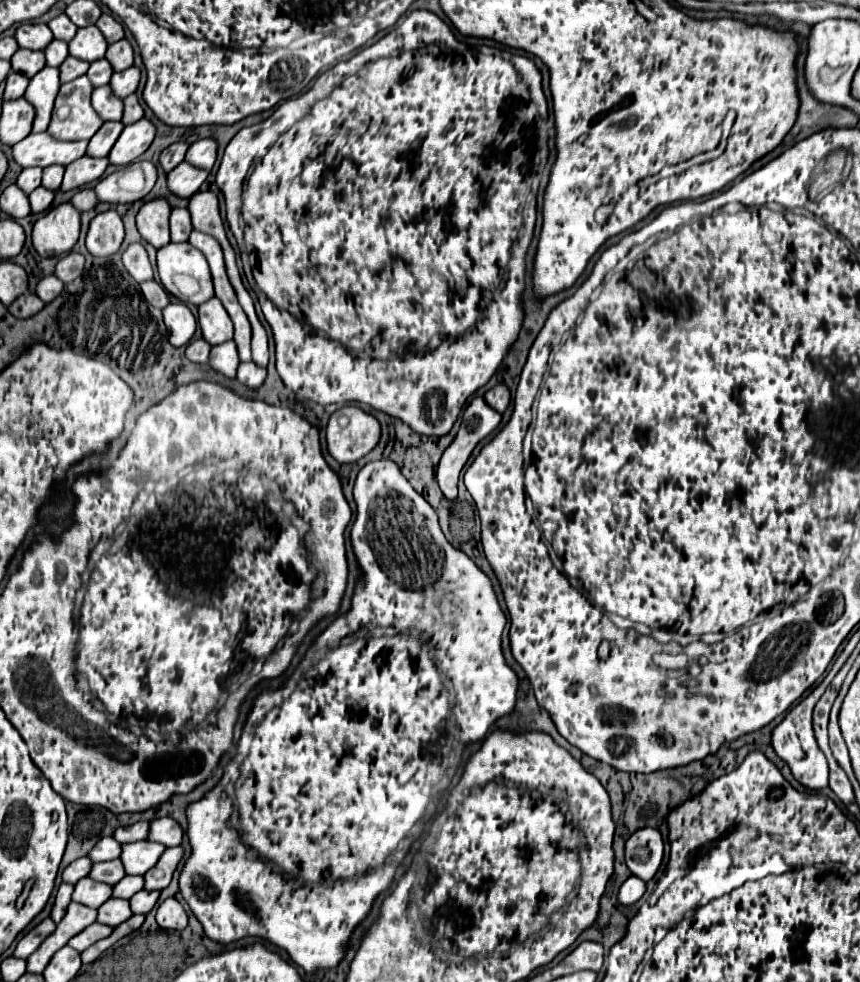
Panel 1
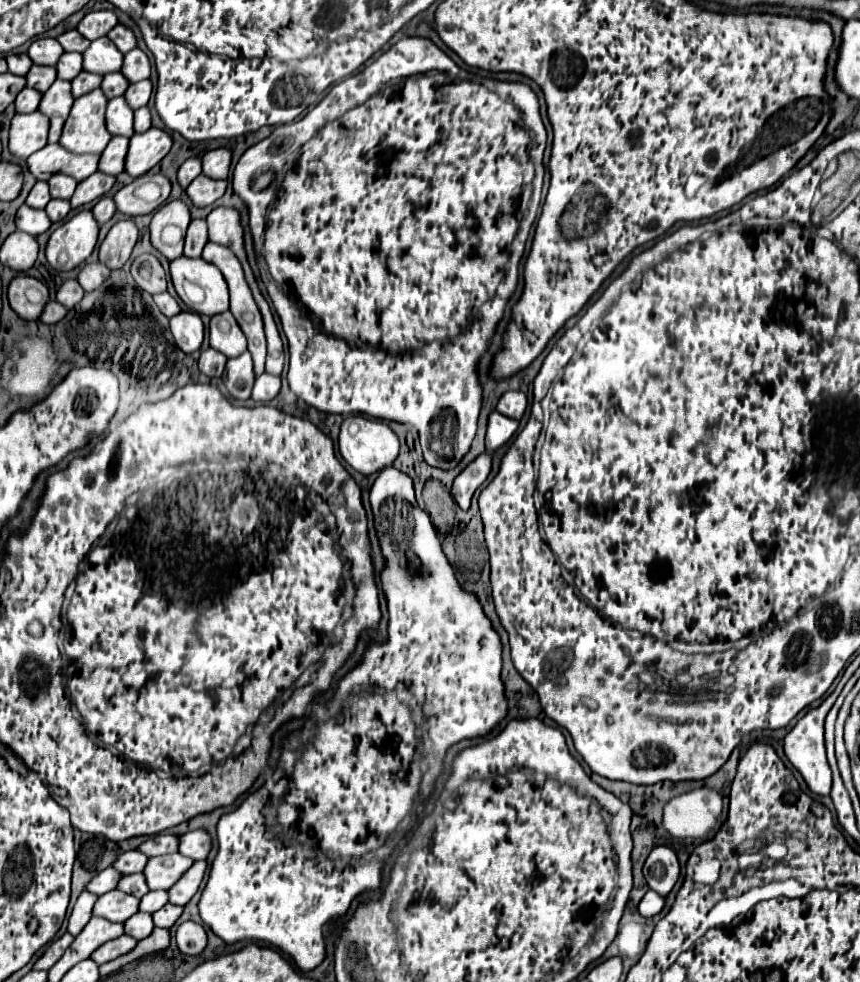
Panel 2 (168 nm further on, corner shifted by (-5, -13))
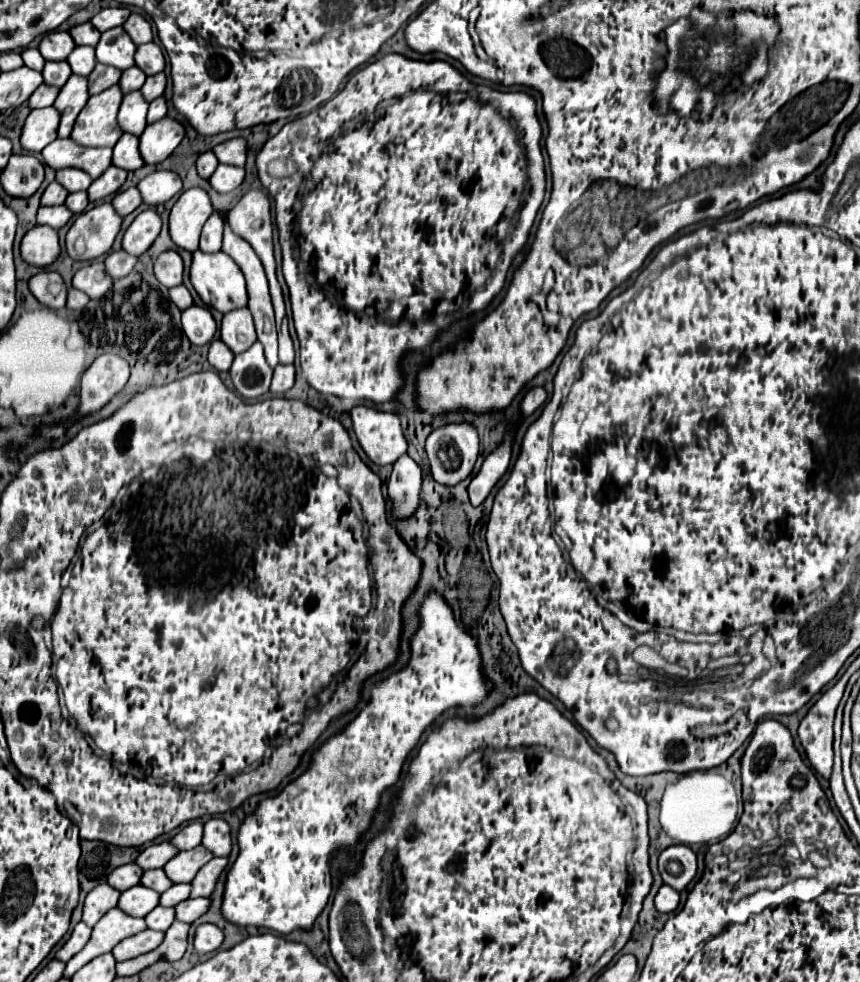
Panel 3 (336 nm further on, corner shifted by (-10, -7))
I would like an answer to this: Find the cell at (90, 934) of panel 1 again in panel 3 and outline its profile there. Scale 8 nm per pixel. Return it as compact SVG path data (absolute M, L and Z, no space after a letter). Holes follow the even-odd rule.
M140 931L132 937L126 937L124 941L120 941L114 949L112 949L112 955L116 957L116 961L126 961L126 959L132 959L132 957L138 957L142 953L148 953L152 949L156 949L160 945L160 941L164 939L164 933L160 931Z

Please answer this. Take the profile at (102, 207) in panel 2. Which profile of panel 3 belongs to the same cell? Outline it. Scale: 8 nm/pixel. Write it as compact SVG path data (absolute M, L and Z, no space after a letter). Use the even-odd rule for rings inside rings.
M130 187L130 189L126 189L126 191L120 191L120 193L116 193L114 199L112 199L112 207L114 207L120 215L132 213L140 203L142 203L142 199L140 199L140 193L138 193L136 187Z

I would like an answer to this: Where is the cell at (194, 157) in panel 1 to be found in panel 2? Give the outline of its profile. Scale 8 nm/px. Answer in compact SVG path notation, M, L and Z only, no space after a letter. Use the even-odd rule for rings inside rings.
M219 147L203 155L203 173L213 179L227 179L231 167L231 149Z

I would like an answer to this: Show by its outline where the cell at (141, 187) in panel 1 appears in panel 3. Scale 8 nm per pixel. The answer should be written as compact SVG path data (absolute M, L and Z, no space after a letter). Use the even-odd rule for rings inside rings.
M154 171L146 175L138 185L142 203L162 205L182 189L182 179L174 171Z

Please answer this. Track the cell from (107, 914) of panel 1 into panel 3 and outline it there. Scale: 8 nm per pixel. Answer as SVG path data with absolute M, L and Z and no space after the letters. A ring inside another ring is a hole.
M156 907L152 909L152 913L148 913L148 917L144 917L146 927L154 929L154 931L166 931L172 923L174 923L174 909L166 909L166 907Z

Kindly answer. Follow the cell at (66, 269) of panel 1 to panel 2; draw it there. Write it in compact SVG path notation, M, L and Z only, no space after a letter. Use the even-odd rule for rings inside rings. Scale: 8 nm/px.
M97 261L97 263L85 265L85 267L81 269L77 281L81 283L81 287L83 287L85 291L93 291L93 289L97 289L97 287L109 277L109 273L111 273L111 269L109 269L107 265L103 265L103 263Z

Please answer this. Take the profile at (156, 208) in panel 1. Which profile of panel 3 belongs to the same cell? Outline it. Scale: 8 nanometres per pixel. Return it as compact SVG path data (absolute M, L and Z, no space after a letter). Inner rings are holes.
M202 189L184 191L174 203L168 219L168 231L176 247L194 253L204 221L212 215L212 203Z

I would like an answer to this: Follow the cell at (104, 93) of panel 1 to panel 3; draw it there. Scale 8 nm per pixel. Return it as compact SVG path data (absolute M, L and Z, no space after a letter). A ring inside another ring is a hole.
M132 91L124 95L120 111L118 111L118 125L122 131L128 131L132 135L142 135L146 129L146 111L148 103L144 101L140 91Z

